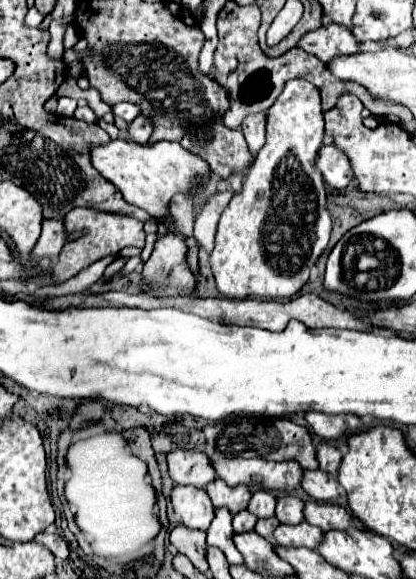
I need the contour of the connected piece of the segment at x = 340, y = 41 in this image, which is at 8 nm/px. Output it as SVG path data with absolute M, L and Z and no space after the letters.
M338 24L320 26L320 28L304 34L298 42L298 48L306 50L310 54L316 54L324 64L328 62L328 58L360 52L358 42L352 36L352 32Z

